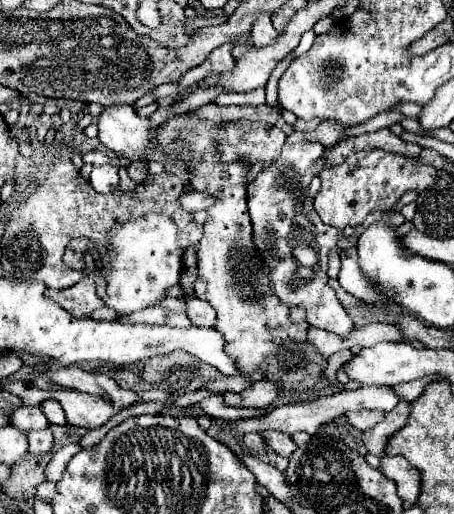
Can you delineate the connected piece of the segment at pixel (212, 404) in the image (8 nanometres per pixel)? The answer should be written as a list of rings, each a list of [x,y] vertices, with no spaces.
[[[212,395],[204,401],[200,401],[200,409],[204,409],[204,413],[208,413],[214,419],[248,419],[248,417],[258,417],[260,411],[258,409],[242,409],[242,407],[230,407],[224,405],[222,395]]]

